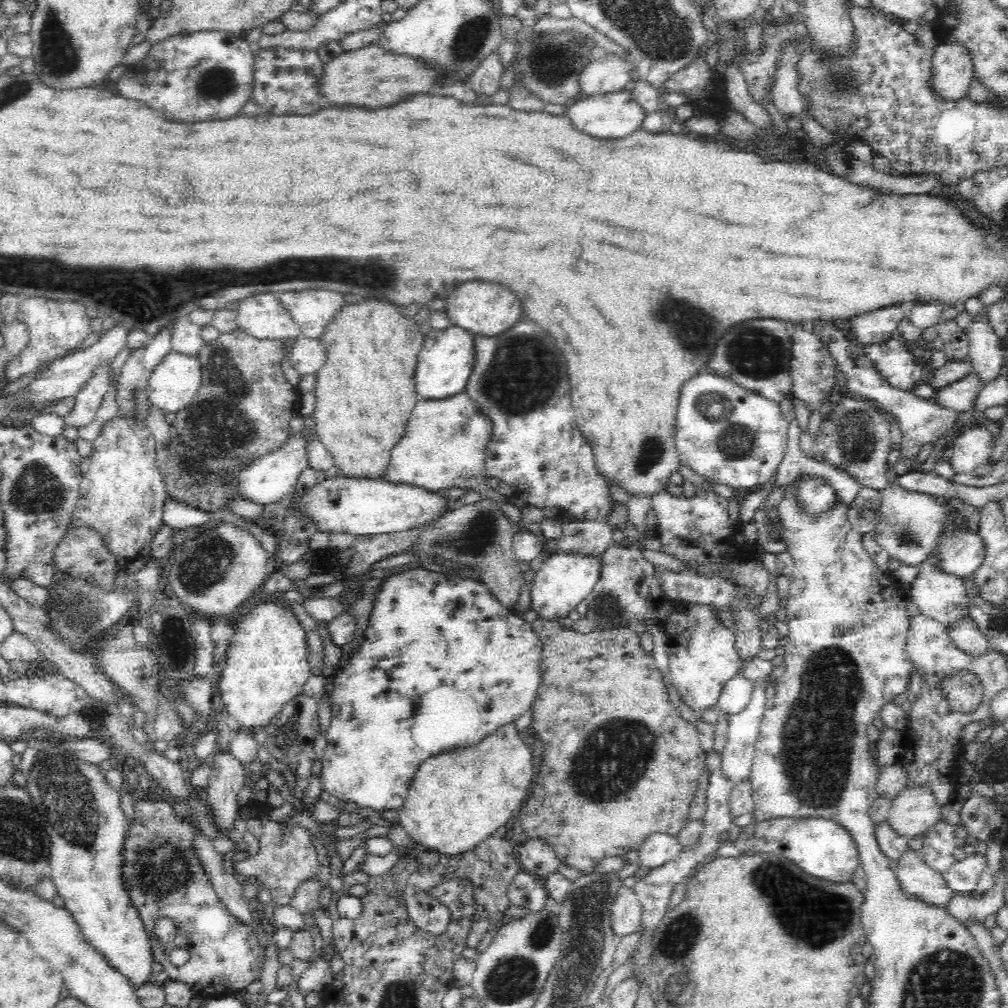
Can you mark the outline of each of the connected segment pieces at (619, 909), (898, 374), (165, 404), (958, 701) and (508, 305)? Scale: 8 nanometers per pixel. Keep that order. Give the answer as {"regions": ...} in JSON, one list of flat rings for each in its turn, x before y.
{"regions":[[[623,887,611,909,611,929,616,937,631,935,640,928,642,914,634,888]],[[898,336,860,345,862,354,895,389,911,391,921,380,921,371,906,352]],[[167,352,155,366,146,388,149,400,167,413,178,412,198,394,201,368,199,353]],[[961,668,951,670,939,677,937,691,948,708,966,715,974,712,978,706,983,688,973,672]],[[463,282,450,289,446,294,444,311,451,323,472,335,486,337,496,336,516,324,516,316,520,314,520,306,516,298,492,282]]]}

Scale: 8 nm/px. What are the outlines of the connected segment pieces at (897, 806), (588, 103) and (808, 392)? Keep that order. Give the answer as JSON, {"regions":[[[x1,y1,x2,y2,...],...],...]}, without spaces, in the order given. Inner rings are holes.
{"regions":[[[914,784,904,788,893,799,887,816,894,830,913,838,927,833,941,820,942,804,934,795,933,788,926,784]],[[624,89,606,95,579,96,571,102,572,104,564,108,564,116,570,120,574,130,598,139,621,139,628,136,641,128,645,117,638,104,635,103,632,94]],[[789,321,786,323,791,346,789,375,791,378,793,397,807,402,809,409,818,408,820,400,826,398,835,382,833,378,835,374,835,364,830,360,828,349,805,324,799,322,792,323]]]}

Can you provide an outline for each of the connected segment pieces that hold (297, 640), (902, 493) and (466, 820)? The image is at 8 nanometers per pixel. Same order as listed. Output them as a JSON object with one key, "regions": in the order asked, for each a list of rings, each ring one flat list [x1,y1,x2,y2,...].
{"regions":[[[258,602,239,615,238,628,229,639,217,695,222,697,229,715,240,721,241,729,253,731,269,726,282,704,302,694,303,684,311,675,306,632,294,610,276,602]],[[898,479,887,482,880,491,879,521,872,529,872,538,890,558,908,566,918,566,926,560,928,551,934,546,941,524,948,522,949,509,944,501,928,494,912,492,903,488]],[[514,721,502,723,490,735,475,743,466,747,444,749,436,756,423,760,409,786,404,804,398,808,397,822,408,833,409,838,434,851,450,855,469,851,476,848,499,826,508,825,516,812,522,808,537,763,532,748,522,738]]]}

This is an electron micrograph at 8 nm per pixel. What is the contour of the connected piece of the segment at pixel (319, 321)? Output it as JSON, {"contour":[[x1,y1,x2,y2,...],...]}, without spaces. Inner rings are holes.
{"contour":[[325,288,286,291,272,295,296,323,300,335,308,339,317,339,333,312,348,299,343,294]]}

